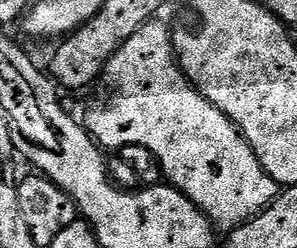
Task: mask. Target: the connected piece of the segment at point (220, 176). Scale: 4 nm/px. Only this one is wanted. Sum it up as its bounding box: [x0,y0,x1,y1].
[83,19,277,231]

